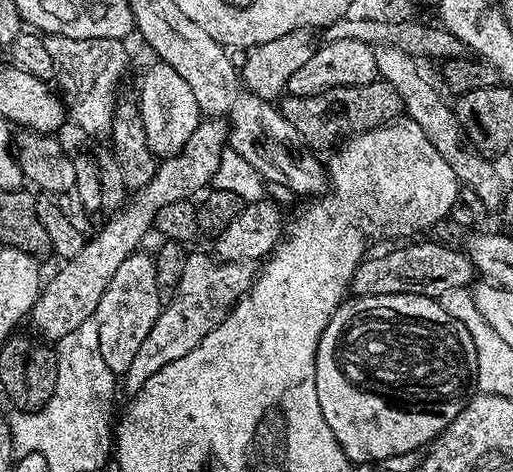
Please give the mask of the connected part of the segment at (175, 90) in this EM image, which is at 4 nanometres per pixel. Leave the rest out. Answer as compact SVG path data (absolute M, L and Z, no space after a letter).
M161 61L154 64L142 75L142 84L136 94L138 112L144 121L144 133L148 137L148 145L152 153L159 157L177 155L182 146L192 137L196 125L200 122L200 112L196 105L196 97L188 86L188 81L172 69L172 65Z

